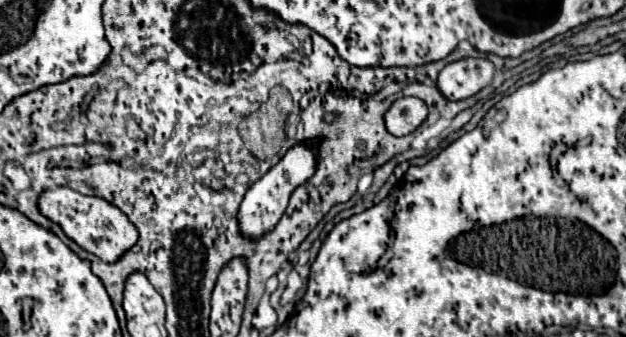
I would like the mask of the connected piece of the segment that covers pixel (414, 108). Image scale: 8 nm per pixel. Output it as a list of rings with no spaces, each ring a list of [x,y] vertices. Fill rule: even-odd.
[[[399,98],[385,114],[385,126],[393,136],[411,134],[427,118],[427,104],[421,98]]]

